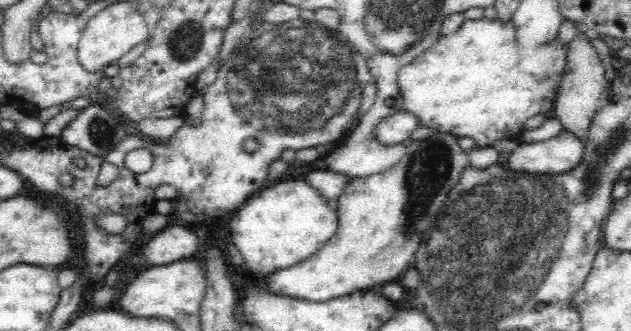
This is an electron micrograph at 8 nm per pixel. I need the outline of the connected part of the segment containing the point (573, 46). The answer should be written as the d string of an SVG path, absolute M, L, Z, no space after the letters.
M578 29L576 31L576 35L571 36L572 41L567 43L569 47L567 47L566 69L559 81L559 89L551 113L559 119L562 129L570 131L573 136L585 142L595 111L604 105L602 95L605 88L609 87L609 82L605 78L605 69L599 54L589 42L589 37Z

